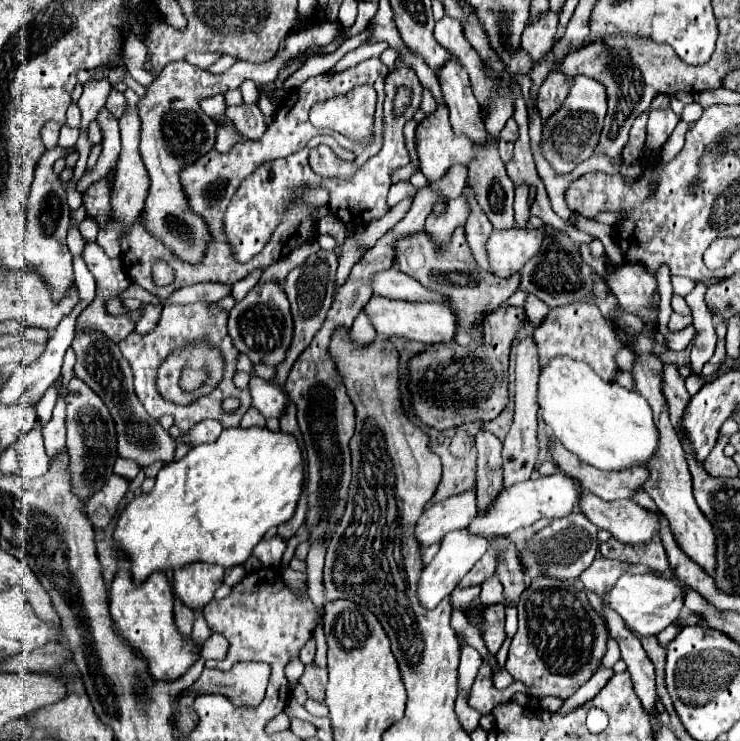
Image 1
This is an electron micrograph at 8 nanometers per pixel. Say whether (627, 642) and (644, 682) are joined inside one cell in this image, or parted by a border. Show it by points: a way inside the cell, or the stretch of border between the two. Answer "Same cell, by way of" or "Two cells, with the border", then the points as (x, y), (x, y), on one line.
Same cell, by way of (634, 660)

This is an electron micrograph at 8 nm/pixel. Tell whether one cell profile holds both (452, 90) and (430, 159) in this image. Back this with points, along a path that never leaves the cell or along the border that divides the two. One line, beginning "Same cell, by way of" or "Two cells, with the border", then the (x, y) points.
Two cells, with the border (443, 100), (446, 104), (446, 107), (448, 108), (453, 130), (456, 133), (465, 133), (471, 139), (472, 143)

